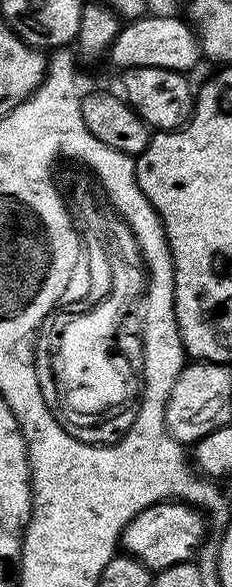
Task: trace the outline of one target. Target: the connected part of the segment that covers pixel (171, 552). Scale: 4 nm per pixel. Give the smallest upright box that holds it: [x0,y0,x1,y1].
[119,502,200,570]

